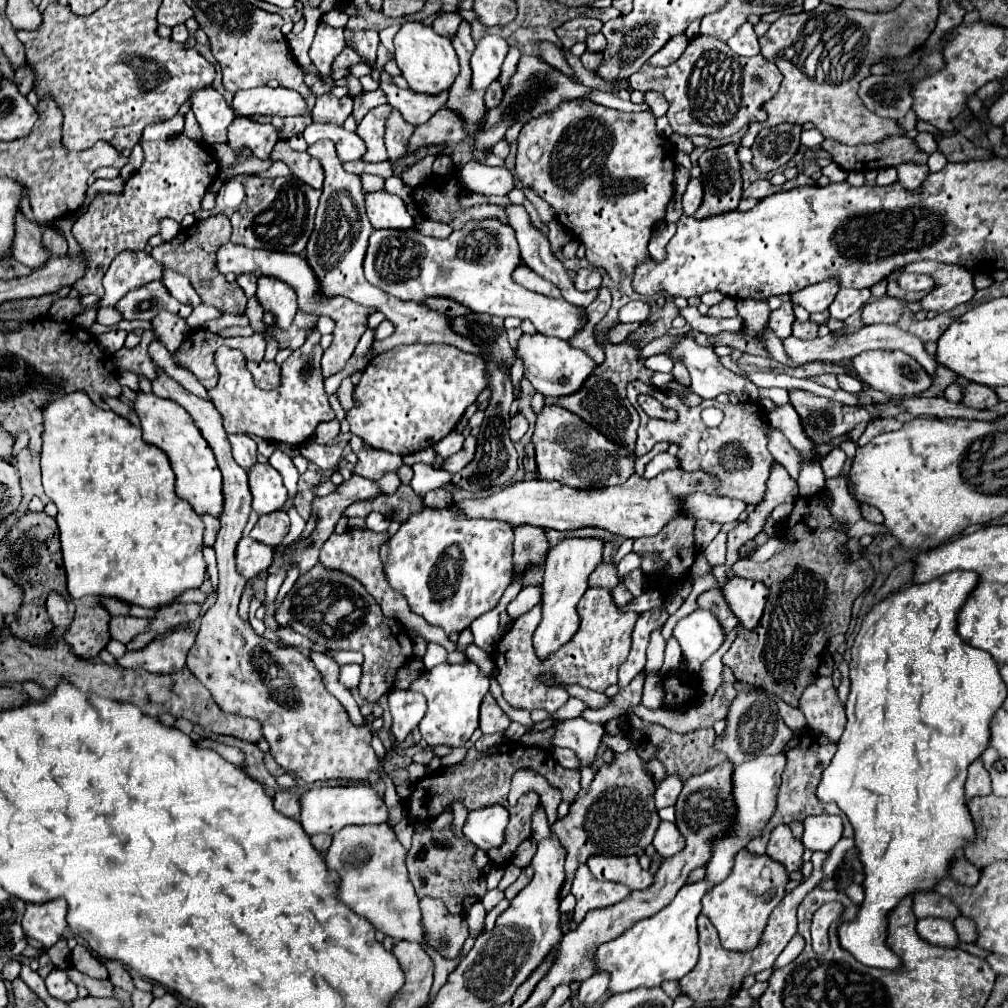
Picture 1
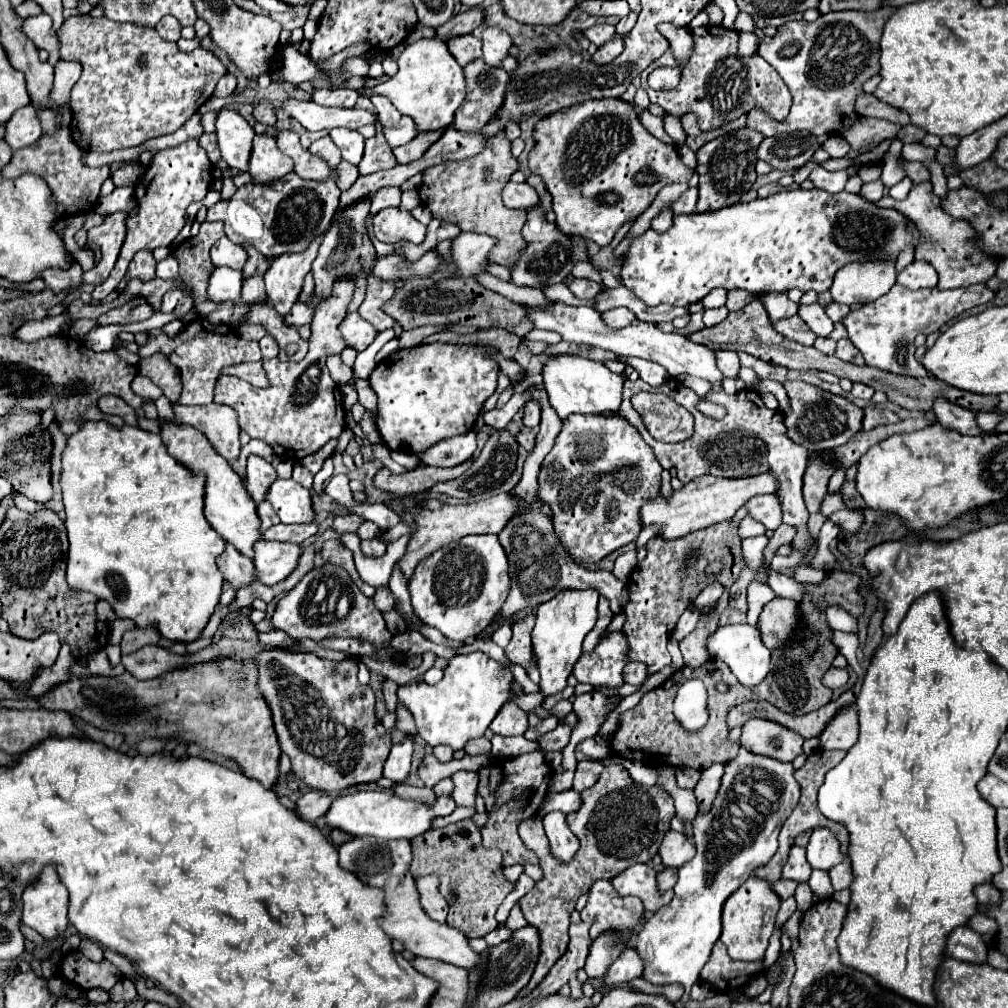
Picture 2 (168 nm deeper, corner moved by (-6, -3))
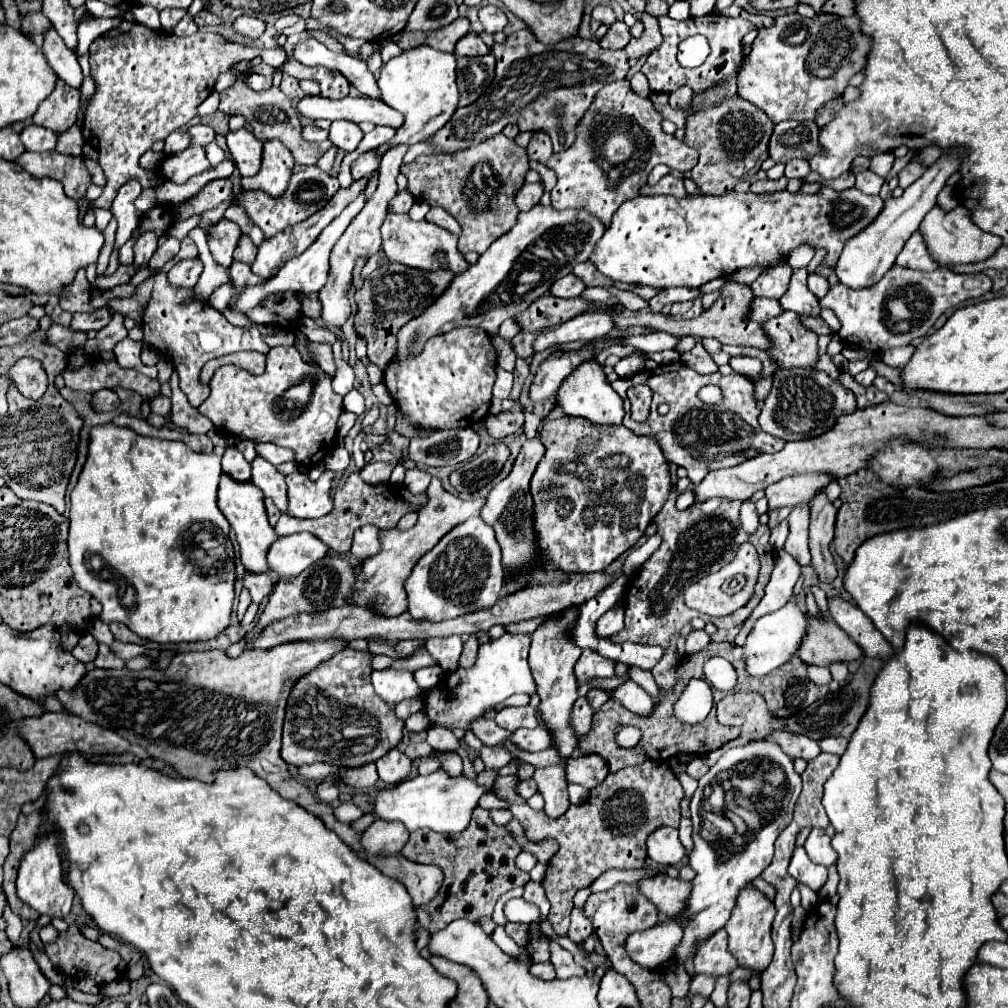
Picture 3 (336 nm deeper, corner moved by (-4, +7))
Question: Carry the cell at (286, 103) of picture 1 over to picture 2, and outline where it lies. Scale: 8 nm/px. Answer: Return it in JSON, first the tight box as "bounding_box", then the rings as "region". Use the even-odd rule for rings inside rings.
{"bounding_box":[281,99,377,131],"region":[[[285,99],[281,111],[287,113],[291,119],[299,121],[307,131],[321,131],[321,129],[329,131],[333,127],[359,129],[361,125],[377,121],[377,115],[371,111],[321,107],[313,101],[299,101],[299,99]]]}

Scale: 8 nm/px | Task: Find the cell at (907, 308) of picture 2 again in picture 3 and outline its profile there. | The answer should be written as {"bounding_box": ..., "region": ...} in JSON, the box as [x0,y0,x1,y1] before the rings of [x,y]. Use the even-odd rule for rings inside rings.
{"bounding_box":[821,265,991,353],"region":[[[893,265],[881,281],[865,289],[851,289],[841,283],[831,285],[827,295],[821,299],[821,305],[833,309],[839,317],[839,337],[845,345],[857,347],[859,343],[859,347],[871,353],[883,353],[891,347],[909,345],[915,337],[929,335],[935,321],[947,309],[967,299],[981,297],[987,291],[991,291],[991,279],[985,273],[957,275],[943,267],[925,273]]]}

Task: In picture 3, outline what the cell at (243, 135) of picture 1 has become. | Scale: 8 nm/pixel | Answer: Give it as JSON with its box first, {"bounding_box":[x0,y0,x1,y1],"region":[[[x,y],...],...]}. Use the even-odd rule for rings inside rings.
{"bounding_box":[241,141,295,197],"region":[[[269,141],[263,145],[263,163],[255,177],[245,177],[241,181],[245,191],[265,191],[267,195],[279,197],[285,193],[293,173],[295,161],[291,151],[281,141]]]}

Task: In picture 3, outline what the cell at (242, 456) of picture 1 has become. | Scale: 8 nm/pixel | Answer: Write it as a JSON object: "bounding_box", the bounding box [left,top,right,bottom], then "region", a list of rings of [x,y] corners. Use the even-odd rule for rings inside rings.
{"bounding_box":[253,457,287,513],"region":[[[255,457],[253,467],[253,483],[263,491],[265,497],[271,497],[281,513],[287,513],[287,483],[285,477],[265,459]]]}

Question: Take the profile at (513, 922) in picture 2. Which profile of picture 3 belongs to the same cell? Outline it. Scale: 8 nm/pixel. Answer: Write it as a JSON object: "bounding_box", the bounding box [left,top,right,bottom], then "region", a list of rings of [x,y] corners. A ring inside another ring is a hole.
{"bounding_box":[523,881,549,917],"region":[[[529,881],[529,883],[525,885],[523,899],[525,899],[525,901],[529,901],[529,903],[533,903],[533,905],[537,905],[537,907],[541,909],[543,917],[547,917],[547,913],[549,913],[549,901],[547,901],[547,897],[545,897],[545,891],[543,891],[541,883]]]}

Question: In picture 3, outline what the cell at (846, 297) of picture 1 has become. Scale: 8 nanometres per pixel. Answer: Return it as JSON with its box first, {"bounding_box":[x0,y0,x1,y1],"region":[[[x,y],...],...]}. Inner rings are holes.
{"bounding_box":[807,273,829,299],"region":[[[813,273],[813,277],[807,277],[807,287],[809,287],[809,291],[811,291],[817,299],[823,299],[825,293],[827,293],[827,289],[829,289],[829,283],[827,283],[825,277]]]}

